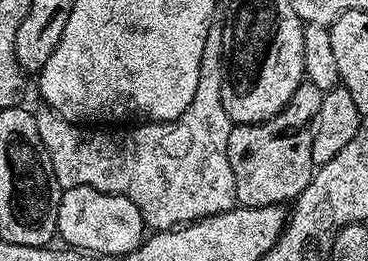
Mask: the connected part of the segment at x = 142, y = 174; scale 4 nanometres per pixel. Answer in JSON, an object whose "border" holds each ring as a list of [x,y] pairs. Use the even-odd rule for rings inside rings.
{"border":[[[221,24],[211,25],[208,31],[208,39],[204,39],[204,55],[200,59],[200,79],[196,83],[196,95],[192,95],[192,103],[188,103],[188,111],[180,115],[175,121],[163,121],[154,123],[145,129],[142,127],[118,127],[112,131],[94,131],[92,127],[83,127],[81,124],[69,121],[61,117],[55,109],[45,107],[33,110],[36,119],[36,131],[40,131],[40,143],[48,151],[48,159],[52,163],[52,171],[56,175],[59,186],[62,189],[71,189],[87,185],[96,191],[124,195],[124,199],[132,199],[140,207],[140,215],[145,219],[147,226],[155,226],[155,221],[166,221],[169,226],[189,225],[193,220],[199,221],[212,213],[223,213],[235,208],[238,200],[236,187],[233,185],[234,176],[228,164],[228,135],[232,128],[232,122],[228,111],[224,111],[224,99],[220,99],[220,83],[224,83],[222,74],[222,27]],[[162,126],[168,129],[166,137],[162,137]],[[148,134],[149,137],[162,137],[162,141],[130,141],[130,135],[142,137]],[[162,173],[186,173],[186,177],[178,177],[178,181],[166,181]]]}

